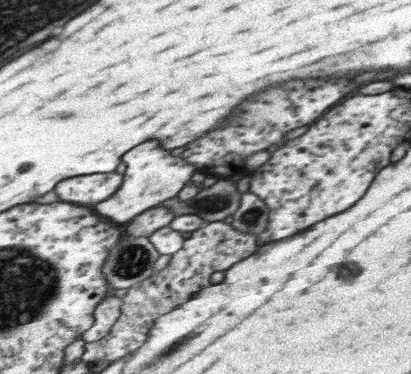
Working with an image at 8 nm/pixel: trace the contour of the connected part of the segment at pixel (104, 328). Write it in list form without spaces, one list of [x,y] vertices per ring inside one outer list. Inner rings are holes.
[[[108,295],[95,310],[95,325],[83,334],[86,344],[98,342],[111,333],[111,328],[122,315],[123,298]]]

